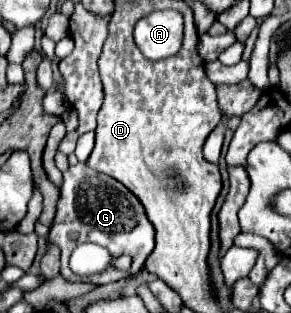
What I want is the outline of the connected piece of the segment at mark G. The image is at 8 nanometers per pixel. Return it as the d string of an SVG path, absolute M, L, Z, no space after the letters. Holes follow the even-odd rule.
M76 164L70 166L64 172L64 182L62 182L62 192L58 200L58 210L52 220L50 228L50 242L58 244L62 250L62 276L70 282L92 282L92 284L110 284L118 282L128 276L136 276L140 270L144 270L144 262L154 250L154 226L150 224L142 202L118 180L112 176L94 172L86 164ZM84 242L94 242L98 246L104 246L112 258L118 258L122 254L130 254L134 258L130 270L118 270L114 266L108 266L100 274L92 276L76 276L68 268L68 258L72 250L78 244Z

